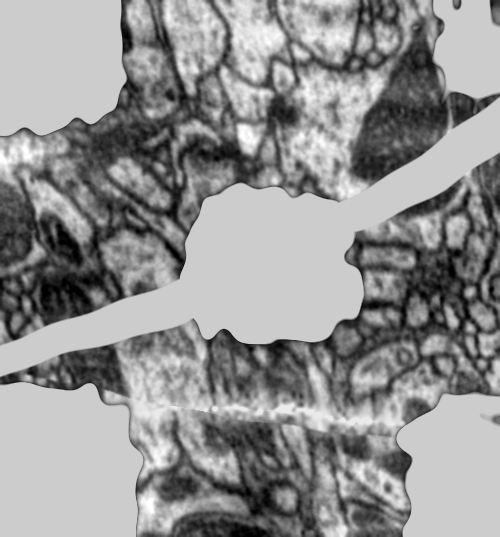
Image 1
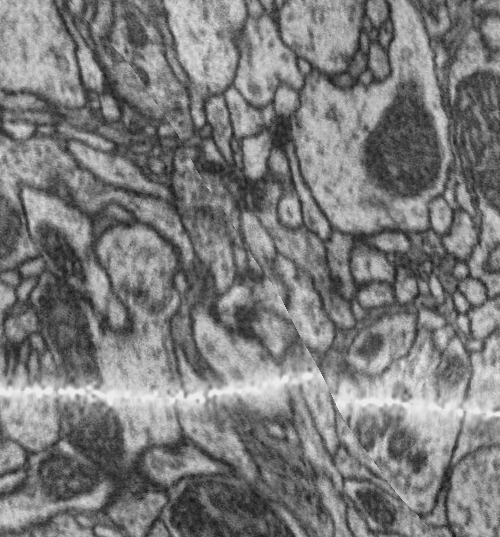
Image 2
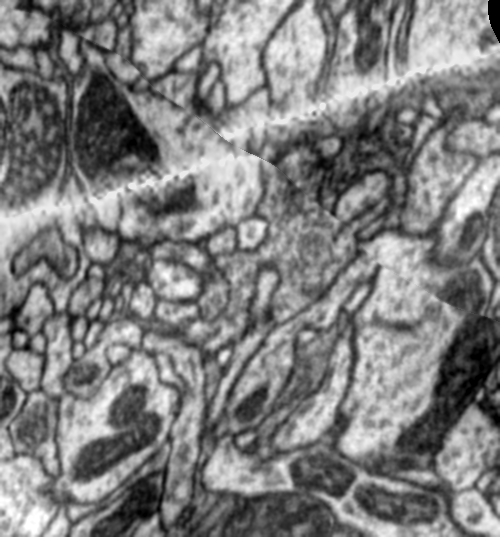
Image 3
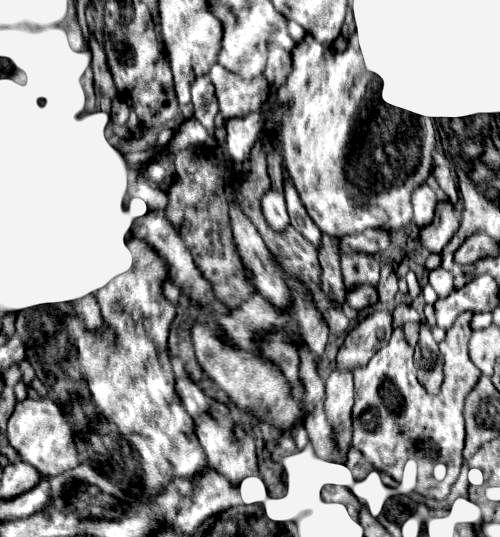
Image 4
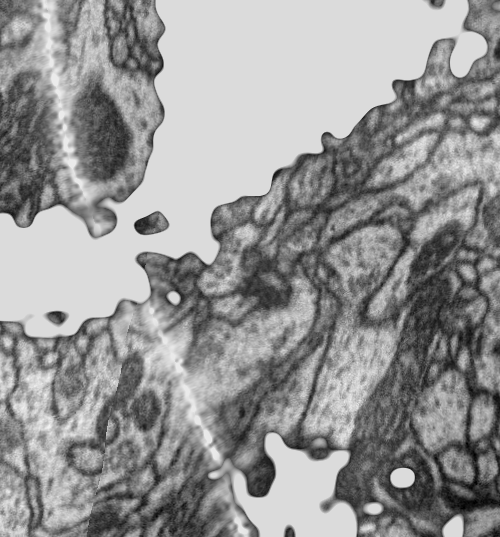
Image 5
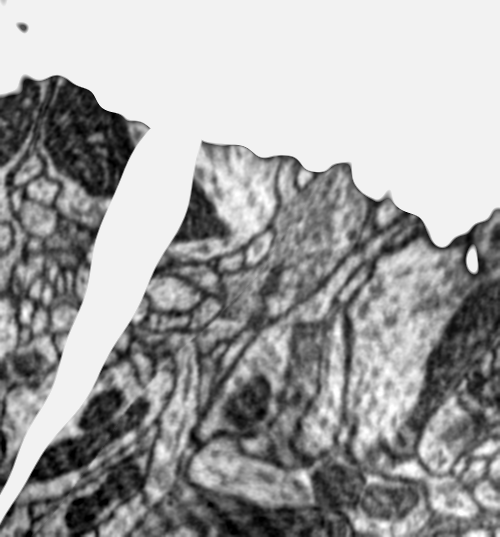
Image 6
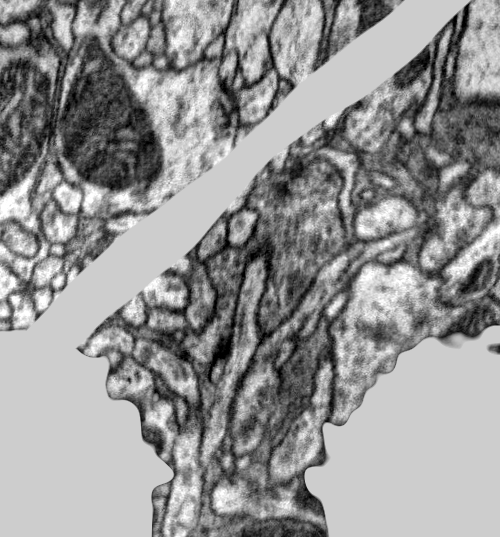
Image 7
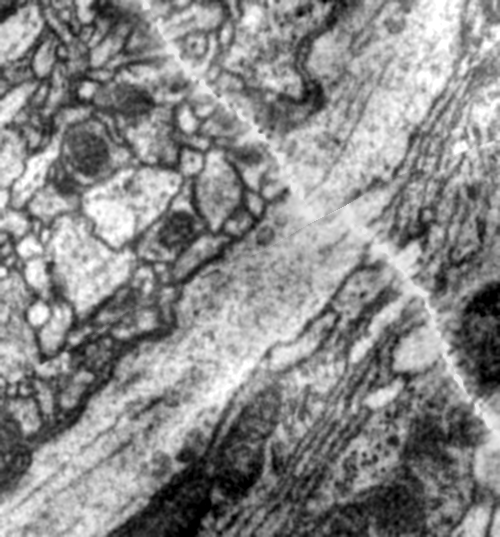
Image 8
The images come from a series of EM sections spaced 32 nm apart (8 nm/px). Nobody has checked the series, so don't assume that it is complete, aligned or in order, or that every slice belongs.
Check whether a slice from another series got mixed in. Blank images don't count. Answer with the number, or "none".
8

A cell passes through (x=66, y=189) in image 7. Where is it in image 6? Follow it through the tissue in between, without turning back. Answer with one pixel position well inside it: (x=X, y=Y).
(x=44, y=190)

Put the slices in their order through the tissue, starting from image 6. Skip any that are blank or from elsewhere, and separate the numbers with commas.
6, 3, 7, 1, 4, 2, 5

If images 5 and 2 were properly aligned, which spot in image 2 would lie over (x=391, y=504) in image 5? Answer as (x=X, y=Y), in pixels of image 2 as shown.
(x=77, y=502)

